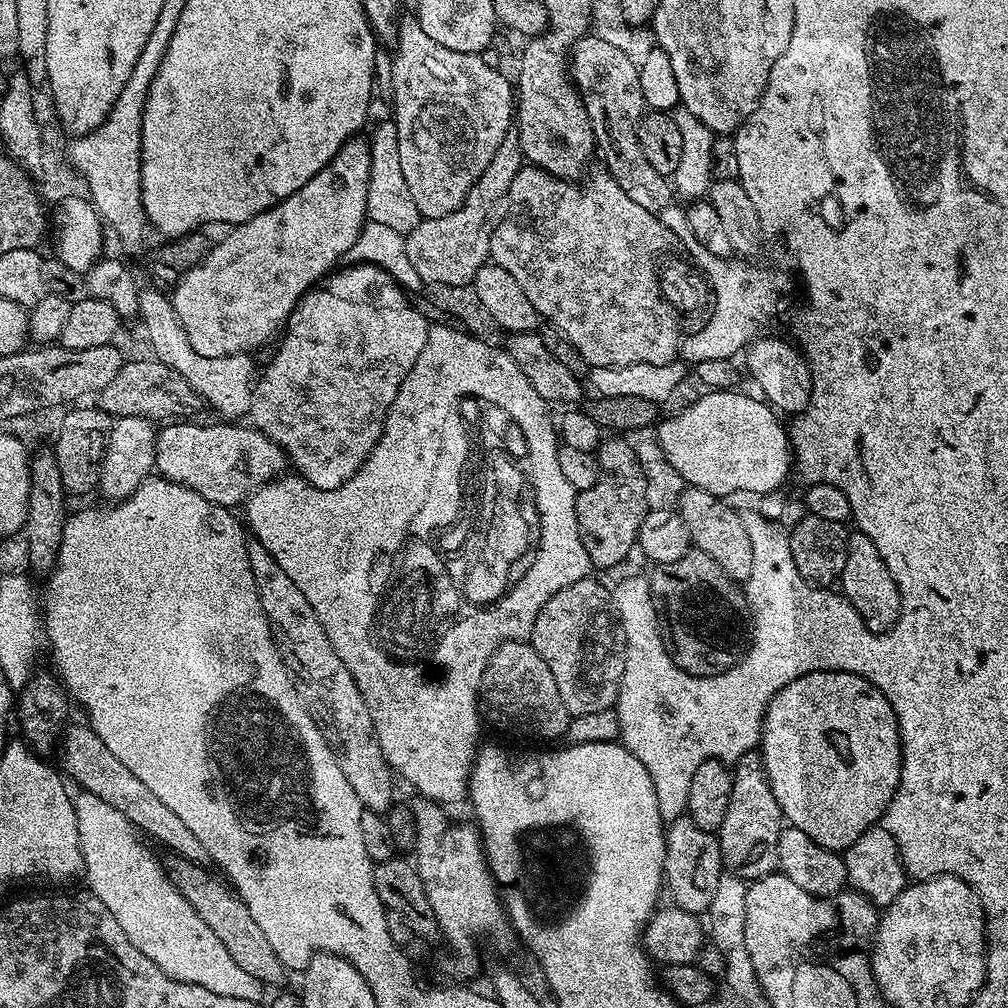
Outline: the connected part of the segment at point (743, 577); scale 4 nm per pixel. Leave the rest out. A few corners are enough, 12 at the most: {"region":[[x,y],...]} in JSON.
{"region":[[688,486],[678,511],[695,551],[734,581],[753,547],[727,499]]}

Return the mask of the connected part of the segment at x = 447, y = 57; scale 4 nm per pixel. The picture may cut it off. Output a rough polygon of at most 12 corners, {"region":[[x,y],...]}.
{"region":[[399,17],[398,159],[442,218],[513,127],[514,84]]}

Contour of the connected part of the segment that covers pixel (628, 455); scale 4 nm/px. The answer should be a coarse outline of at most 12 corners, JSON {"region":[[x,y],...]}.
{"region":[[624,438],[596,452],[600,477],[576,498],[593,569],[616,568],[649,512]]}

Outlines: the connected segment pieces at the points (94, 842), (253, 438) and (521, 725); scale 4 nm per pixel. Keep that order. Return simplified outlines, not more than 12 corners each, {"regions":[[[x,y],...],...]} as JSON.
{"regions":[[[74,796],[87,887],[170,978],[260,1000],[114,806]],[[168,422],[155,471],[232,510],[285,471],[240,422]],[[528,640],[486,662],[478,696],[524,736],[556,740],[570,717]]]}

